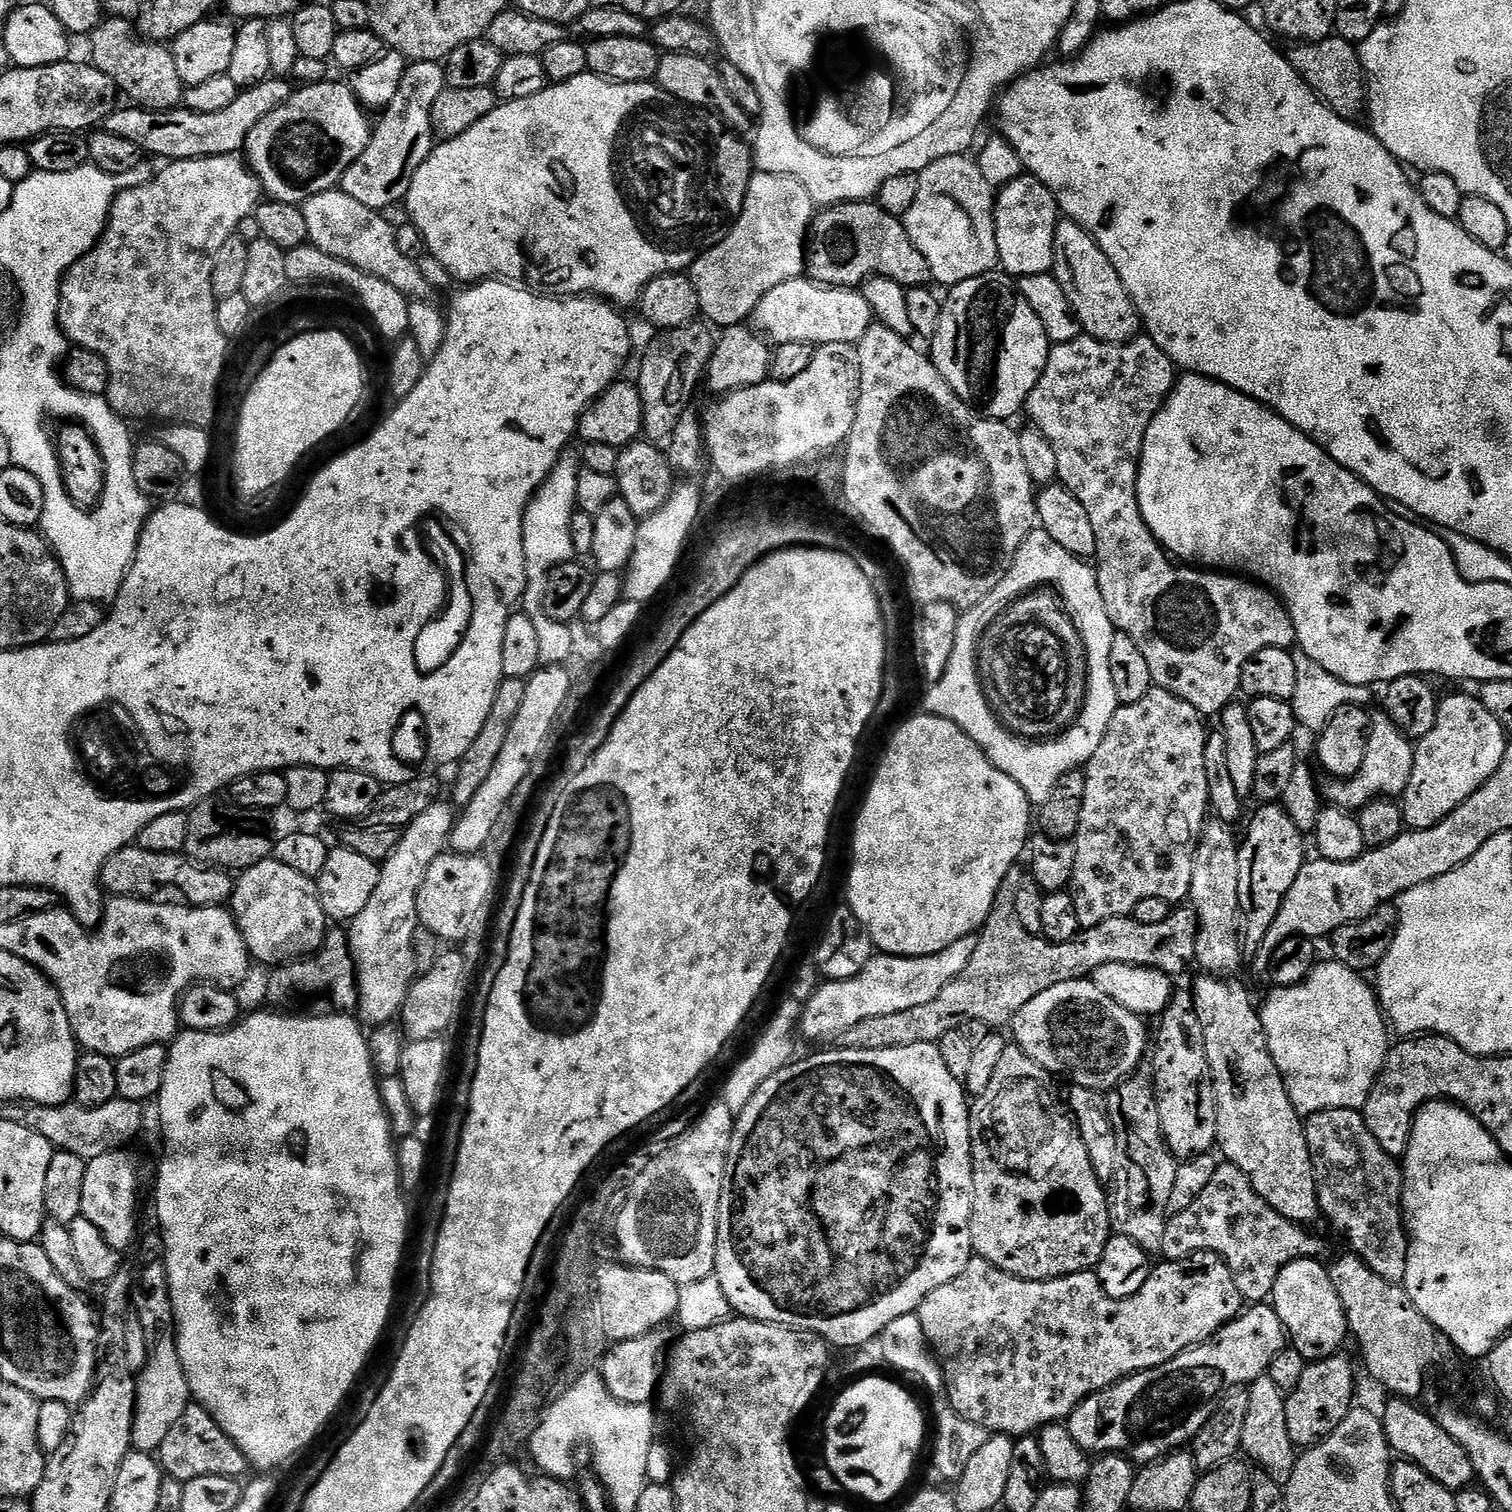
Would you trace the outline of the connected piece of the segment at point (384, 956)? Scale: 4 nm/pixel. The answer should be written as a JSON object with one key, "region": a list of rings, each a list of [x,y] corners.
{"region":[[[448,802],[434,803],[430,810],[422,810],[418,818],[410,821],[401,831],[396,851],[383,861],[378,886],[374,886],[374,895],[370,902],[366,902],[366,910],[362,910],[362,914],[350,922],[346,932],[348,950],[352,953],[352,964],[356,968],[360,991],[358,1016],[365,1025],[387,1024],[399,1017],[404,1006],[406,994],[417,975],[411,950],[414,930],[418,925],[416,889],[424,880],[424,873],[434,858],[445,851],[453,823],[454,808]]]}

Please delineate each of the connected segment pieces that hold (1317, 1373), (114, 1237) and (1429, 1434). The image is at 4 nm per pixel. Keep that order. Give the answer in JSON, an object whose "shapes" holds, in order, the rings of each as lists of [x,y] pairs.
{"shapes":[[[[1345,1354],[1327,1356],[1325,1360],[1308,1363],[1302,1379],[1286,1396],[1286,1428],[1297,1449],[1307,1450],[1321,1444],[1327,1436],[1334,1434],[1354,1407],[1356,1396],[1356,1372],[1352,1360]]],[[[113,1150],[102,1154],[98,1158],[88,1161],[86,1166],[86,1178],[82,1181],[82,1210],[81,1216],[85,1216],[98,1230],[102,1230],[102,1238],[110,1242],[117,1250],[125,1250],[137,1239],[136,1236],[136,1211],[140,1208],[140,1168],[136,1165],[134,1157],[128,1150]]],[[[1392,1398],[1389,1401],[1384,1412],[1382,1411],[1382,1419],[1388,1435],[1388,1444],[1391,1445],[1393,1453],[1397,1457],[1419,1465],[1436,1482],[1442,1482],[1442,1486],[1446,1486],[1451,1492],[1457,1493],[1467,1489],[1477,1479],[1474,1466],[1466,1450],[1462,1450],[1462,1446],[1458,1446],[1458,1442],[1454,1442],[1454,1438],[1450,1438],[1446,1430],[1442,1430],[1435,1415],[1427,1416],[1422,1409],[1416,1408],[1420,1406],[1411,1400]]]]}

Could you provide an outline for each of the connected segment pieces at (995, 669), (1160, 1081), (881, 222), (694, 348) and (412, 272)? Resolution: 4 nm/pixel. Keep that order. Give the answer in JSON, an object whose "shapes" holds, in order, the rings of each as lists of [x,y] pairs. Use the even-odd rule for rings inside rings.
{"shapes":[[[[1036,590],[1023,598],[1017,599],[984,631],[984,637],[980,639],[976,653],[976,669],[980,672],[980,684],[984,688],[984,696],[988,699],[988,704],[992,707],[992,711],[996,713],[996,717],[1005,728],[1024,738],[1048,738],[1059,733],[1065,725],[1076,719],[1084,703],[1086,677],[1088,675],[1088,661],[1084,654],[1084,644],[1080,640],[1071,618],[1068,617],[1067,611],[1062,607],[1061,601],[1048,590]]],[[[1173,991],[1158,1023],[1160,1029],[1154,1032],[1151,1067],[1154,1069],[1158,1118],[1164,1141],[1180,1162],[1209,1155],[1217,1147],[1216,1095],[1210,1066],[1206,1062],[1206,1042],[1202,1042],[1202,1022],[1198,1022],[1198,1014],[1194,1011],[1191,991]]],[[[867,200],[824,206],[813,215],[806,241],[806,272],[816,283],[831,284],[833,288],[856,288],[874,276],[890,278],[904,285],[905,289],[922,288],[933,283],[930,266],[926,266],[926,258],[918,254],[918,246],[910,242],[903,219],[886,214],[879,204]]],[[[693,322],[686,326],[670,328],[656,334],[648,344],[644,357],[640,360],[640,380],[638,387],[642,394],[642,414],[644,415],[643,435],[653,442],[667,441],[678,418],[693,403],[692,395],[696,386],[701,385],[712,356],[714,332],[707,323]]],[[[339,190],[314,194],[304,201],[302,209],[309,244],[342,262],[350,262],[350,266],[374,278],[382,278],[382,282],[390,282],[390,286],[402,290],[406,297],[424,298],[429,295],[430,289],[426,278],[422,278],[419,263],[398,250],[396,230],[393,221],[384,217],[387,215],[370,206],[362,206],[362,202]]]]}

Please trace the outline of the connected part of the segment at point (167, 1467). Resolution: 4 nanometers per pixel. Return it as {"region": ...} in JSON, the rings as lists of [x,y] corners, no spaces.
{"region":[[[192,1402],[186,1410],[182,1410],[182,1418],[178,1418],[178,1422],[174,1422],[170,1434],[166,1434],[162,1446],[158,1453],[161,1468],[167,1475],[178,1478],[179,1480],[193,1480],[194,1478],[202,1478],[205,1474],[222,1474],[223,1476],[243,1477],[244,1471],[249,1471],[250,1465],[248,1459],[242,1454],[240,1449],[233,1440],[227,1436],[222,1430],[222,1426],[218,1426],[218,1422],[214,1422],[214,1418],[201,1404]]]}

